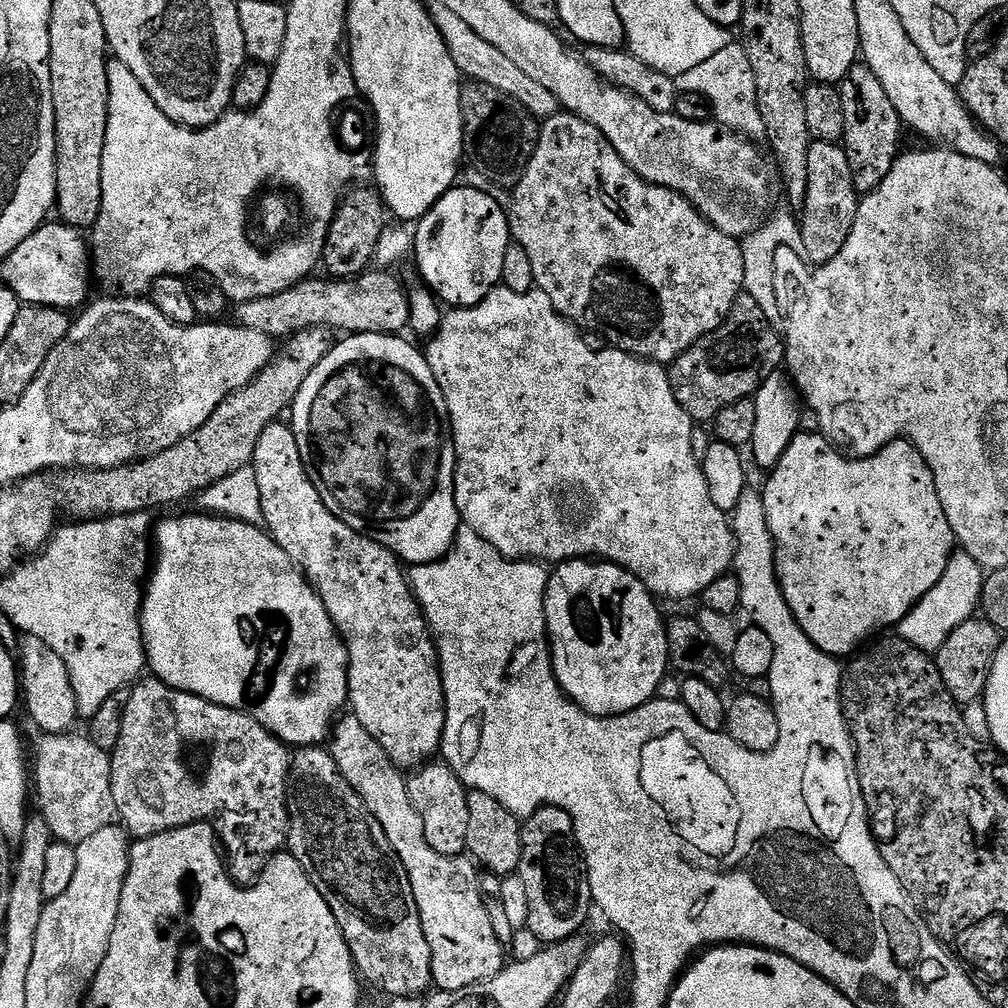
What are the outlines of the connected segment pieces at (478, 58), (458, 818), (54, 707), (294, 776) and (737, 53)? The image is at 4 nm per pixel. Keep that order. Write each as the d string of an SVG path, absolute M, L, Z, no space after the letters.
M436 2L431 5L430 11L434 26L438 26L438 34L442 34L442 42L446 42L446 50L450 50L450 58L454 58L454 66L458 66L461 77L477 84L494 86L494 90L502 90L502 94L517 100L534 117L547 118L561 111L559 102L554 94L550 94L550 90L546 90L546 86L534 82L530 74L525 74L519 66L514 66L514 62L510 62L510 58L506 58L502 50L490 46L486 38L478 38L478 34L474 34L474 30L470 30L470 26L466 26L466 22L462 22L462 18L454 14L454 10L446 10L446 6Z
M429 762L422 768L417 768L407 777L410 802L414 802L414 810L424 817L424 833L426 842L438 854L443 856L458 856L467 849L466 830L470 826L470 810L468 809L469 789L454 774L447 763Z
M21 635L19 642L18 684L22 689L22 708L28 711L29 718L41 728L41 733L72 732L72 723L78 720L76 695L62 658L58 658L58 654L54 654L54 650L50 650L42 638Z
M304 746L297 752L300 753L291 757L288 773L287 851L302 862L302 870L306 870L314 886L318 886L322 898L326 898L346 938L359 975L365 981L368 979L374 987L381 988L388 998L424 996L433 987L432 951L422 930L410 878L394 854L394 846L390 846L382 826L378 826L374 814L366 810L362 798L358 798L350 782L342 778L331 751L320 746Z
M733 42L726 46L726 50L718 50L718 54L713 54L707 62L694 66L694 70L686 70L686 74L675 77L675 81L677 93L705 96L711 115L720 127L753 142L764 136L762 110L758 110L758 90L754 86L754 70L750 70L750 58L739 43Z

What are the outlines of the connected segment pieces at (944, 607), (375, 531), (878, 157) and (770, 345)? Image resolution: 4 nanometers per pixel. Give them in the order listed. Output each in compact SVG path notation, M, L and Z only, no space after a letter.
M953 551L946 566L946 574L938 578L938 586L934 586L934 590L930 590L926 598L918 601L910 610L910 614L906 614L904 621L898 625L899 639L910 642L910 646L923 652L936 653L942 642L946 642L946 638L950 638L950 634L954 634L954 630L962 626L962 622L977 615L985 579L985 569L981 568L978 562L974 562L974 558L970 558L968 552Z
M355 334L349 335L341 344L333 343L328 349L326 358L310 370L310 378L302 382L302 390L298 390L296 401L290 409L290 427L294 438L298 442L298 450L302 454L302 462L306 466L306 474L310 482L318 490L326 510L334 514L346 526L350 526L355 532L363 532L365 536L376 540L384 548L389 548L405 565L434 564L441 560L456 541L456 534L462 527L460 511L456 505L454 494L454 478L456 477L456 447L452 441L452 424L448 421L448 407L446 398L434 378L434 374L428 365L428 357L420 352L412 344L400 340L399 335L383 336L382 334Z
M857 62L838 87L842 98L842 111L846 117L842 147L846 162L850 162L850 178L854 178L856 191L861 197L866 197L878 190L882 182L886 182L886 174L890 174L896 157L901 155L900 139L906 135L906 129L900 121L898 110L894 110L885 87L866 63Z
M741 295L726 322L690 346L668 368L674 398L693 422L715 420L722 406L755 397L756 391L785 363L786 344L777 329L762 314L758 302Z

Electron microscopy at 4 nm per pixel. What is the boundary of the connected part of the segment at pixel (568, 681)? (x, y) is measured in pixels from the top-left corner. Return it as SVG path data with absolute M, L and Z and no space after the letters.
M585 558L582 560L565 560L563 564L555 565L548 577L548 589L544 595L544 617L548 623L548 642L552 654L552 669L556 675L556 681L560 689L568 695L568 698L584 712L592 716L621 716L627 712L634 711L638 706L648 703L657 695L660 683L664 675L670 672L670 661L668 658L668 629L665 617L660 617L660 608L657 597L648 591L648 587L634 574L630 574L622 566L610 564L599 558Z

